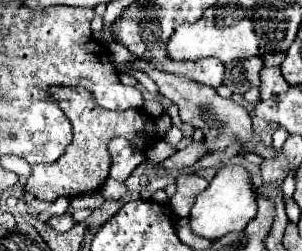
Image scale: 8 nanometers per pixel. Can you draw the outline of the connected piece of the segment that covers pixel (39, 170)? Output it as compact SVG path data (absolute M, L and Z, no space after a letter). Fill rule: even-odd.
M50 87L50 99L58 103L66 119L72 123L72 143L66 147L64 155L48 165L32 167L32 175L26 183L26 193L34 195L40 201L56 201L58 197L74 197L90 191L98 191L104 181L108 179L110 171L110 155L108 155L108 141L112 137L126 137L140 149L148 149L160 137L156 131L156 123L142 111L106 111L94 103L82 87Z

